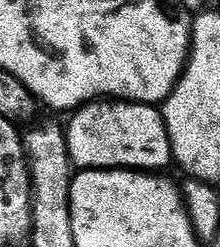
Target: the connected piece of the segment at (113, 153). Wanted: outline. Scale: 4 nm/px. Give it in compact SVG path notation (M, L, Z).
M107 98L102 102L92 102L83 105L74 113L75 116L68 124L65 124L65 135L67 138L67 155L71 157L72 165L76 169L86 170L88 168L129 168L132 170L163 170L167 163L172 163L173 153L171 151L171 136L167 133L167 121L160 109L154 104L136 104L133 100L121 100L118 98Z

